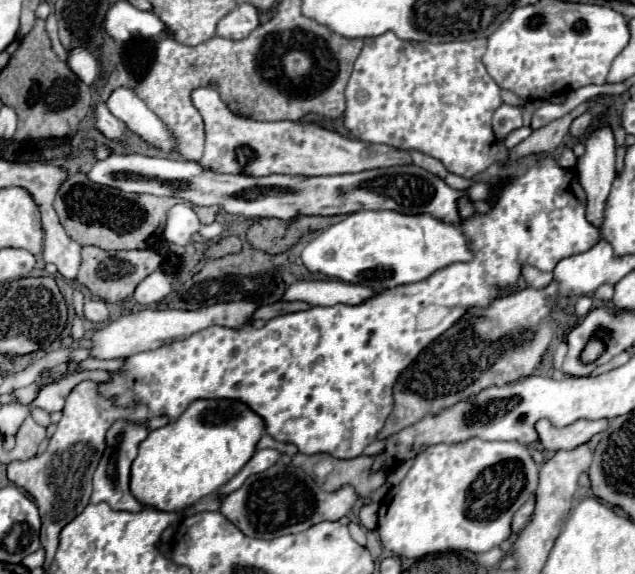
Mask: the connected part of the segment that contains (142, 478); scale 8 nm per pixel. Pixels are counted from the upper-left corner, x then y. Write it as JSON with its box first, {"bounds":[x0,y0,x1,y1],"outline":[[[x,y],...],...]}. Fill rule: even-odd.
{"bounds":[131,400,265,512],"outline":[[[195,400],[175,422],[151,430],[141,442],[139,454],[131,466],[131,492],[145,506],[165,512],[179,512],[193,506],[203,496],[215,494],[227,484],[255,454],[257,442],[265,432],[265,422],[247,404],[239,400]]]}

